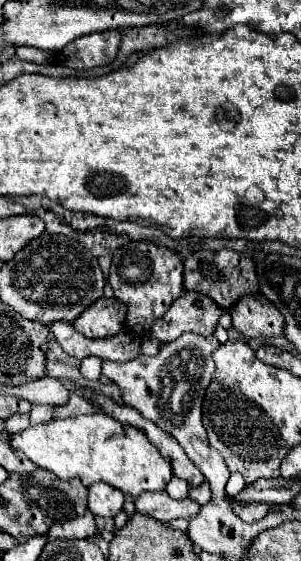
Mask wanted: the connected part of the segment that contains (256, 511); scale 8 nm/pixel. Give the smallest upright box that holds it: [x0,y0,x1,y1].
[231,501,275,523]

